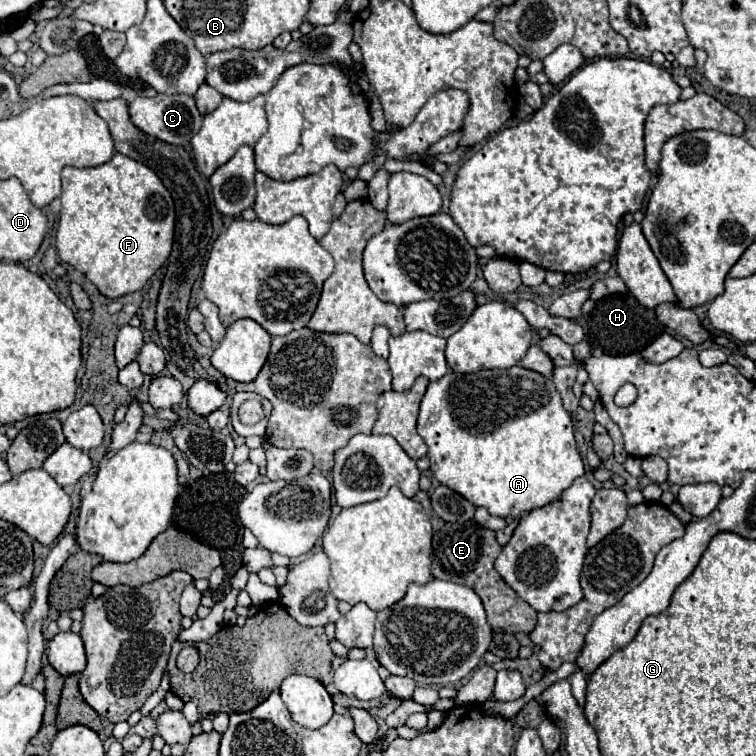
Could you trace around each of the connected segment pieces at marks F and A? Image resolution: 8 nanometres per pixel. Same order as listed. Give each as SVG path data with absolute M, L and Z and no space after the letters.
M114 154L110 162L94 168L66 166L62 170L62 210L56 230L56 248L64 262L80 270L108 298L142 290L154 272L168 260L174 240L174 202L162 180L148 166Z
M512 366L508 370L480 370L474 374L454 374L452 370L448 370L440 380L430 382L428 390L420 402L420 416L418 416L418 434L424 438L424 442L428 444L428 458L430 458L430 472L434 474L434 478L440 484L446 484L448 488L456 490L458 494L464 494L464 498L468 498L474 506L484 506L492 516L502 516L502 518L518 518L524 516L526 512L546 506L550 502L554 502L556 498L560 498L562 490L568 488L578 476L586 474L582 456L576 448L574 442L574 424L570 414L564 410L562 406L562 398L554 386L554 382L550 378L544 378L542 374L534 372L534 370L526 370L522 366Z

